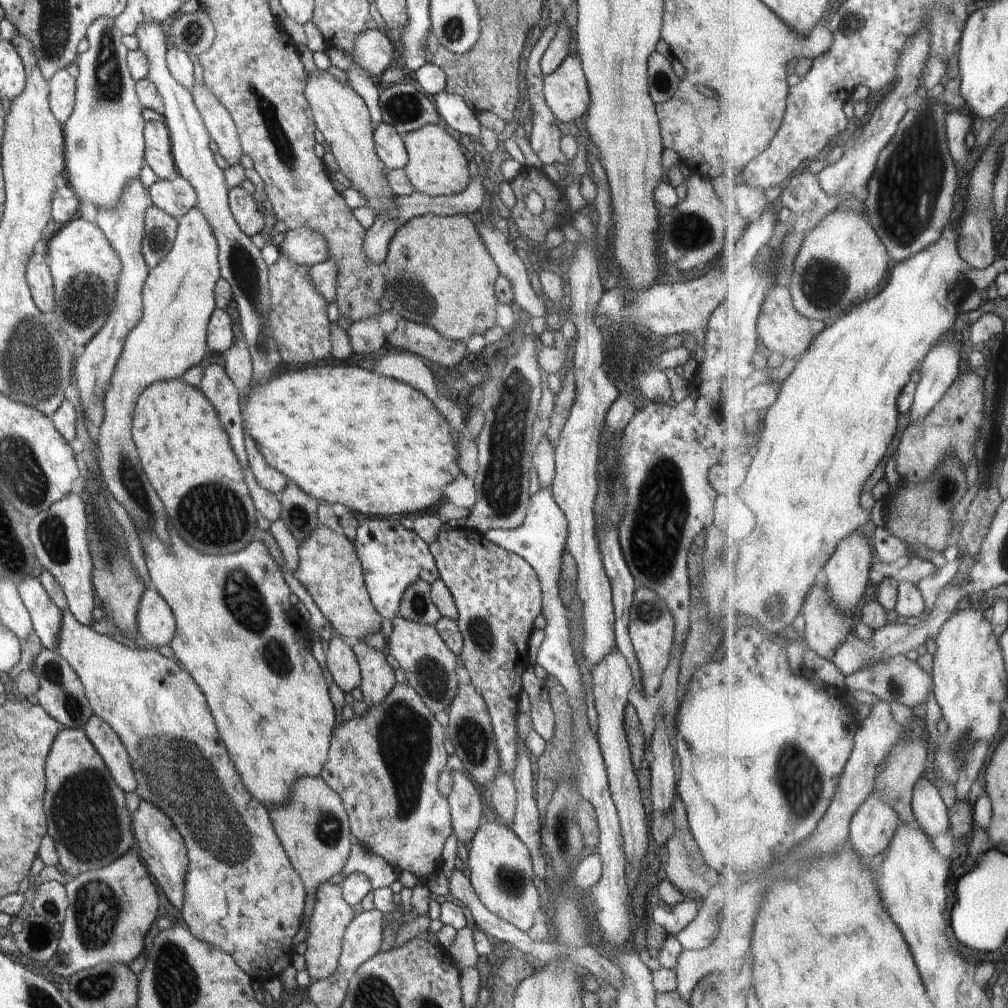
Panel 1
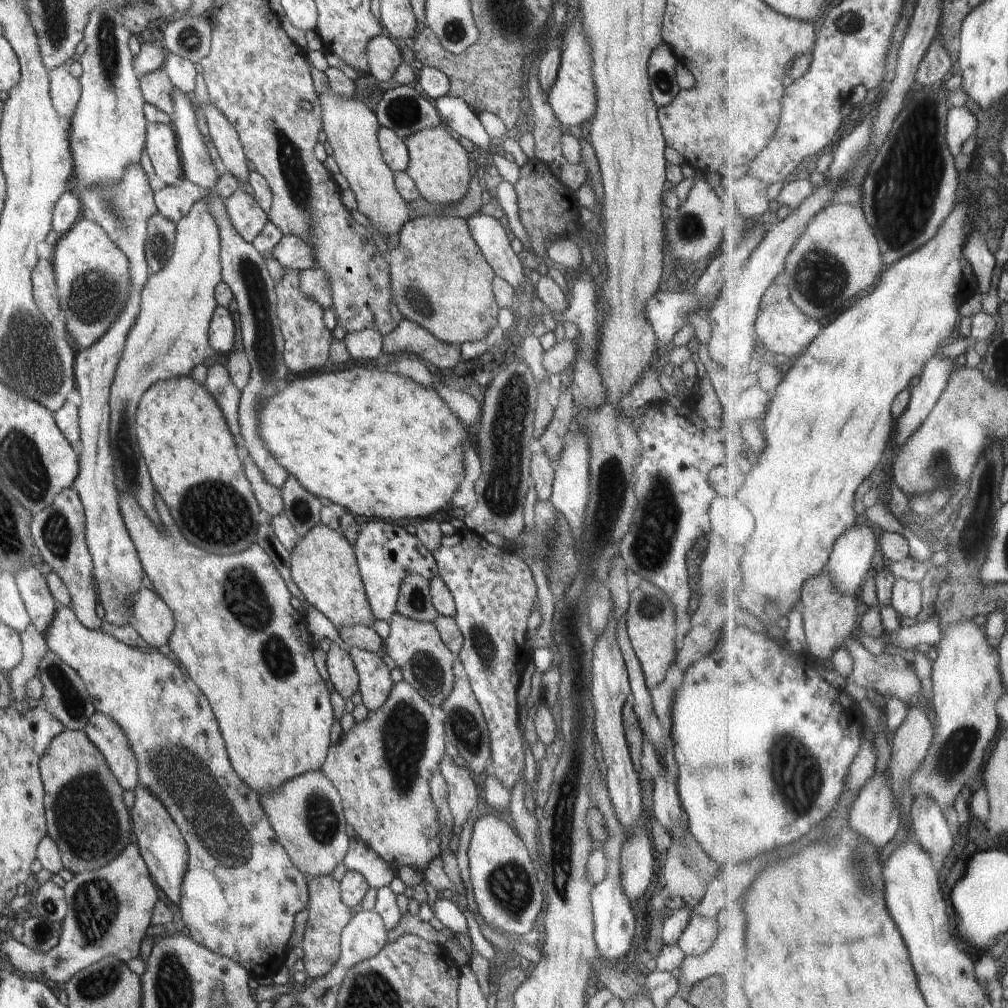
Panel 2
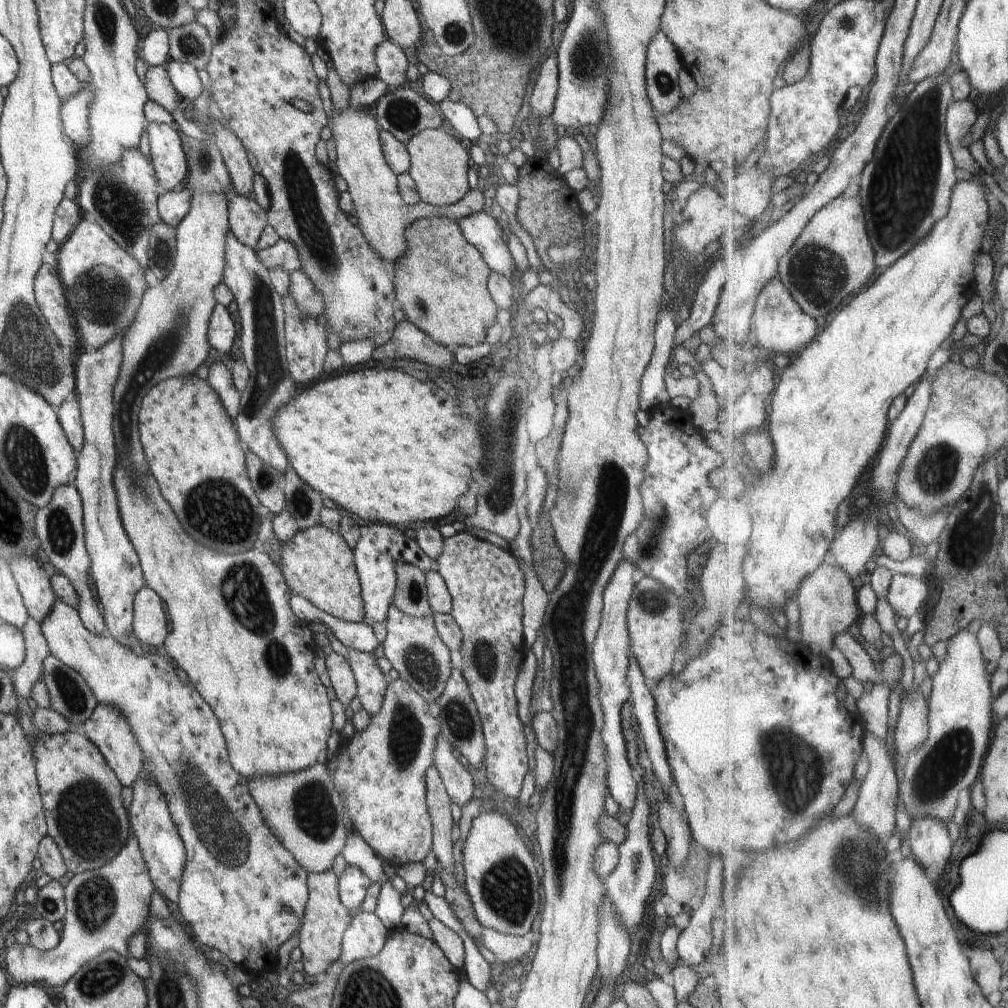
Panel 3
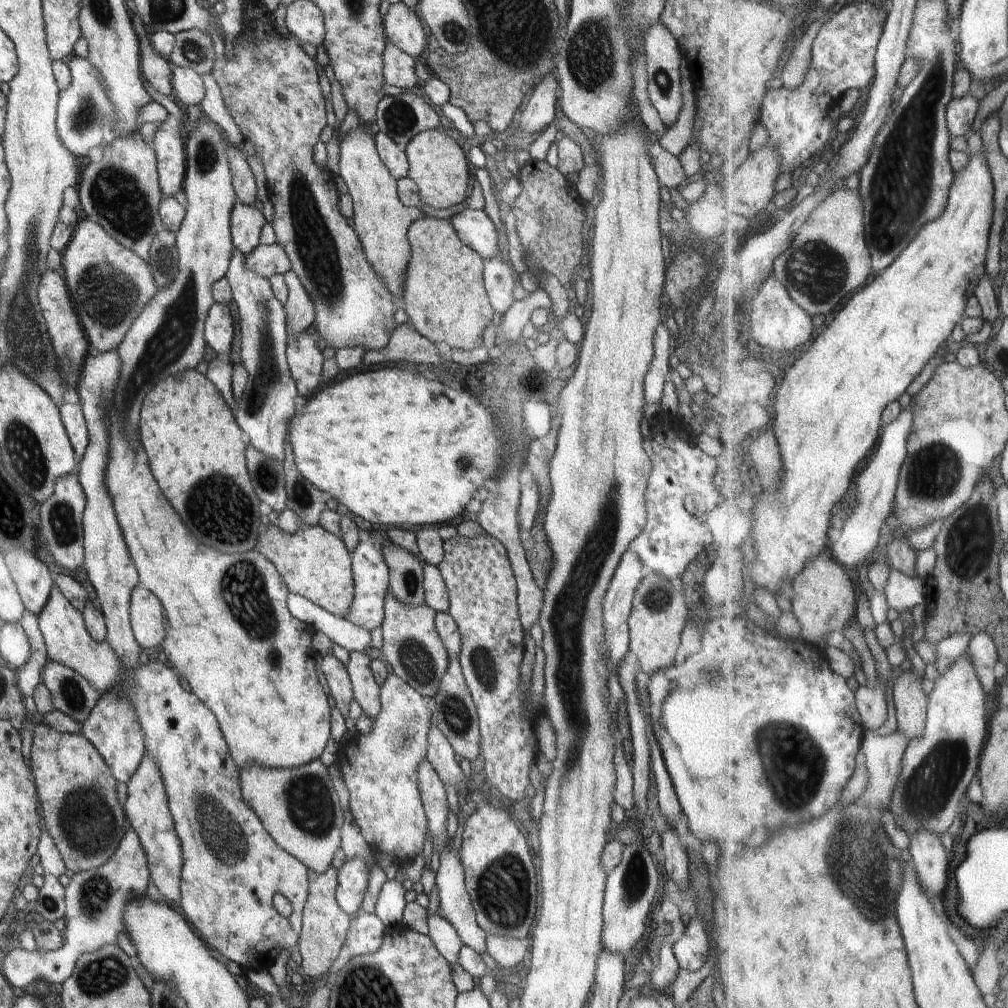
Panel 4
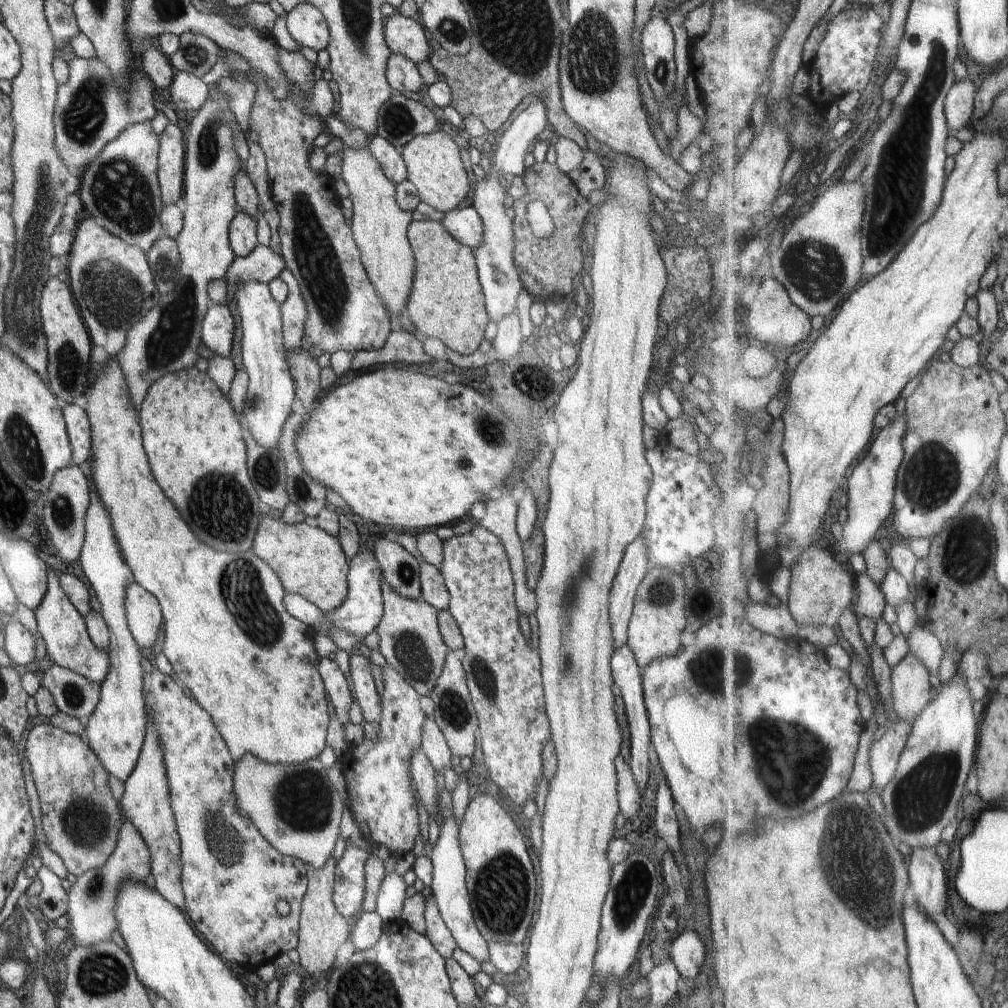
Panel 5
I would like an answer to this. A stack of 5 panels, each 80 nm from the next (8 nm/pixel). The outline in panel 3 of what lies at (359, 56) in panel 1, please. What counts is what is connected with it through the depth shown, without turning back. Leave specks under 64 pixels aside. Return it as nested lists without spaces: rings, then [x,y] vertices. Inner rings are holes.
[[[390,38],[384,39],[375,49],[375,61],[377,64],[377,78],[388,86],[397,89],[406,82],[408,72],[408,59],[402,48]]]

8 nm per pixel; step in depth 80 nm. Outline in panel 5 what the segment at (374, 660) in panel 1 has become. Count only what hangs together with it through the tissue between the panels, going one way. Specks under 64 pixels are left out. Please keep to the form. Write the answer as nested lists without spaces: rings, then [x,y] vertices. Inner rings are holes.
[[[362,655],[349,656],[349,669],[363,720],[376,726],[381,717],[381,698],[374,685],[371,662]]]

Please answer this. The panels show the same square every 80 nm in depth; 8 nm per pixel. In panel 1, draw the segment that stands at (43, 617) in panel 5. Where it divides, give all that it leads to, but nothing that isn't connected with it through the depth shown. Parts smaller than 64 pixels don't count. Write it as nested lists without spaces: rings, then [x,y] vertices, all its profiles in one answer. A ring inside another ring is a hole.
[[[69,610],[64,611],[61,617],[58,638],[55,642],[56,652],[68,662],[82,681],[85,695],[94,711],[94,715],[99,716],[104,722],[107,722],[122,739],[133,766],[134,776],[136,777],[136,794],[140,799],[146,799],[162,810],[170,818],[184,839],[189,865],[181,912],[184,922],[188,924],[188,930],[194,935],[194,938],[218,947],[226,954],[229,954],[234,959],[234,962],[246,974],[249,974],[252,981],[264,983],[275,977],[280,978],[282,971],[292,964],[292,958],[295,953],[290,945],[292,944],[292,938],[296,936],[296,933],[302,926],[300,921],[304,912],[304,904],[306,904],[305,886],[300,875],[294,870],[288,855],[283,849],[282,843],[279,841],[268,808],[250,794],[250,791],[244,786],[234,764],[232,764],[226,745],[216,728],[212,711],[208,706],[204,693],[186,670],[178,667],[178,664],[171,658],[164,657],[158,649],[147,647],[142,650],[122,645],[122,643],[117,642],[114,638],[108,635],[101,635],[91,627],[84,626],[81,622],[78,622],[78,619],[74,618],[74,615]]]

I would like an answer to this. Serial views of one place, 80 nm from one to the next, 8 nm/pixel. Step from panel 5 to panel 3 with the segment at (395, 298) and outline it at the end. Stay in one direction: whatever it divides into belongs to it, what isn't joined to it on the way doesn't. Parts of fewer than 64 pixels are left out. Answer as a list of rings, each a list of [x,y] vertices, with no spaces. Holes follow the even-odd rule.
[[[360,108],[338,113],[335,109],[329,116],[329,127],[337,142],[337,159],[335,160],[337,172],[346,180],[348,192],[352,196],[356,208],[356,225],[364,235],[370,248],[388,263],[388,270],[392,270],[394,263],[404,256],[408,248],[405,239],[405,230],[415,220],[430,217],[452,218],[456,210],[435,208],[434,205],[420,201],[410,206],[404,202],[397,189],[397,176],[390,170],[381,151],[379,134],[380,128],[370,108]]]

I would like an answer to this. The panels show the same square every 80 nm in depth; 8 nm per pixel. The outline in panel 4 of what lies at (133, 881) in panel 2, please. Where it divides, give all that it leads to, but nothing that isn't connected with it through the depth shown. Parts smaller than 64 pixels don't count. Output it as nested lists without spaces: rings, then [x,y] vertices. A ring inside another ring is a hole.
[[[128,825],[119,847],[114,851],[114,854],[105,865],[74,875],[70,879],[68,886],[65,887],[66,929],[63,932],[63,945],[55,951],[41,952],[28,952],[19,947],[8,948],[8,953],[4,958],[4,962],[2,962],[2,974],[4,974],[4,978],[12,987],[18,988],[32,987],[38,979],[42,979],[46,983],[54,982],[54,984],[62,984],[72,974],[76,961],[82,953],[98,950],[104,945],[118,945],[116,937],[120,932],[125,932],[122,918],[125,904],[134,897],[142,898],[146,895],[148,880],[150,878],[145,850],[136,831]]]

